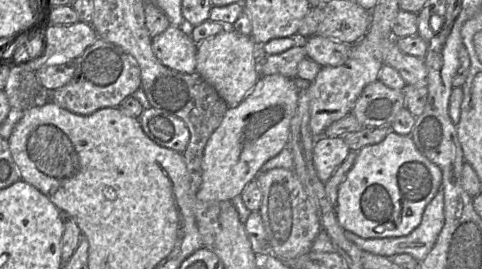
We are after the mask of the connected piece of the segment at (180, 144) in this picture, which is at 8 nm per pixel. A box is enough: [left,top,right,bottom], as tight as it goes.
[138,109,190,153]

